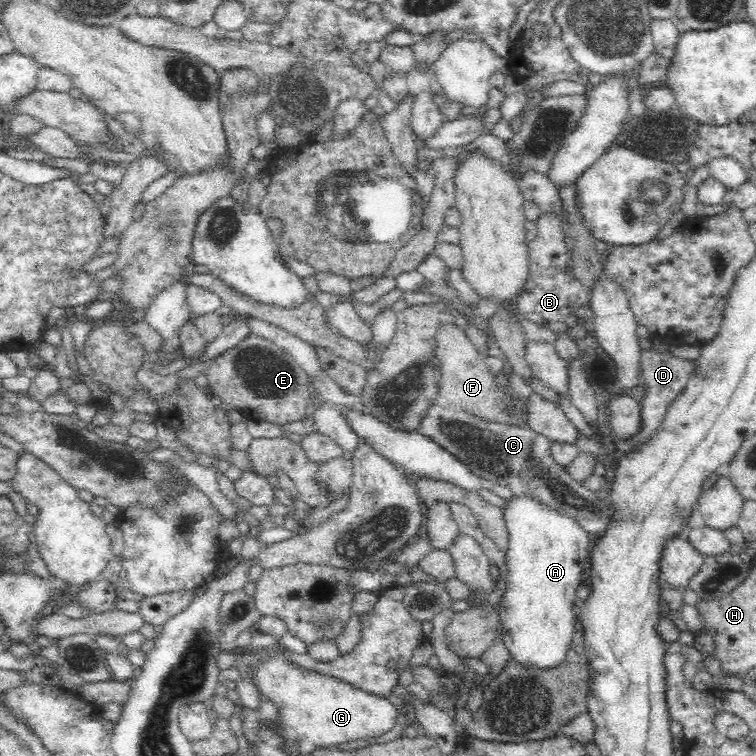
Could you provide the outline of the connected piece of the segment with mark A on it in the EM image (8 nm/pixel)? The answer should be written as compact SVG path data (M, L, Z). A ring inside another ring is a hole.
M527 496L514 497L502 508L509 533L505 550L505 587L498 604L499 625L497 638L509 652L510 660L536 671L554 671L566 660L574 636L576 591L584 579L590 550L588 534L566 515L554 513L550 508Z

